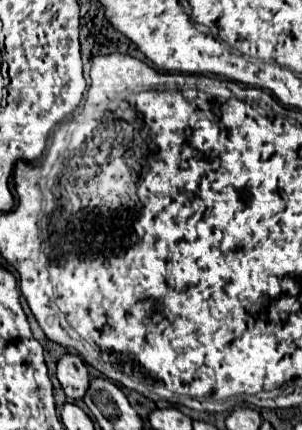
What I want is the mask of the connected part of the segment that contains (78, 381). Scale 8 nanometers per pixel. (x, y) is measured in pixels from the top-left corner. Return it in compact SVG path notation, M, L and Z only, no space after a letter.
M65 353L61 357L61 361L57 363L57 379L61 383L63 393L69 399L77 401L85 397L89 387L89 371L87 371L87 365L79 359L79 355Z

